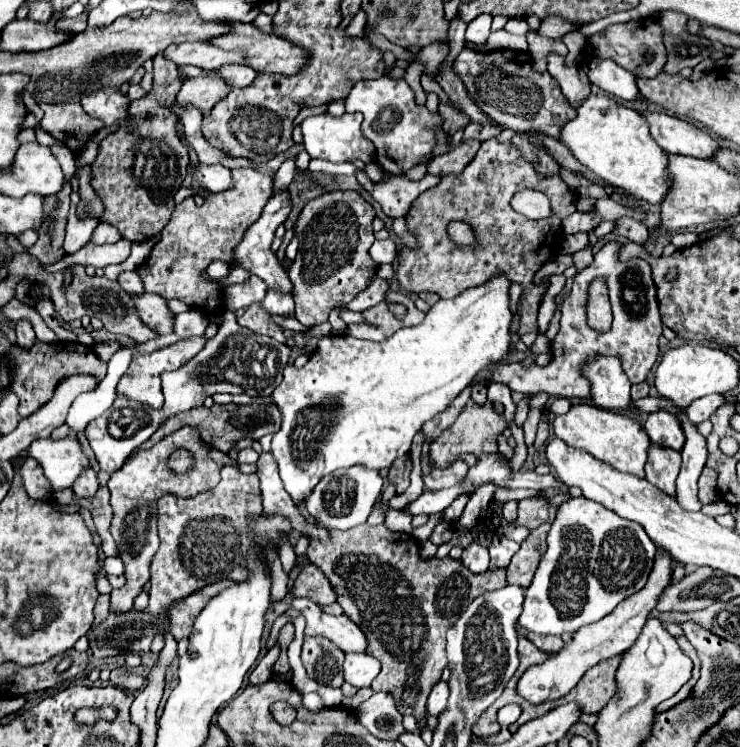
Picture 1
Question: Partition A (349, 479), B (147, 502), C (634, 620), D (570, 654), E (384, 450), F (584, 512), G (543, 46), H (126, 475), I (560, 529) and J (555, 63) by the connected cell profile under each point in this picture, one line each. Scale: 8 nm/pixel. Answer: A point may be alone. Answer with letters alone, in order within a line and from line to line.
A
B H
C D
E
F I
G
J

